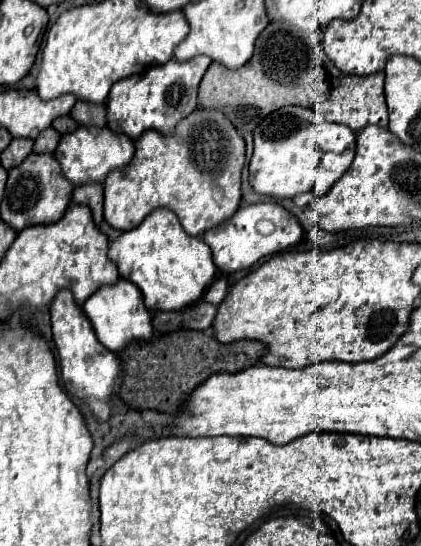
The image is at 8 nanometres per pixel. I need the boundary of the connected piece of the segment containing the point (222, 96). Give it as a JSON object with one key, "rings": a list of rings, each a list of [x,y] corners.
{"rings":[[[271,22],[255,42],[253,58],[237,68],[229,70],[219,62],[213,62],[199,86],[199,104],[203,108],[225,110],[227,118],[239,132],[251,132],[271,112],[283,106],[319,106],[331,90],[331,82],[321,62],[317,60],[317,48],[309,36],[287,22]]]}

